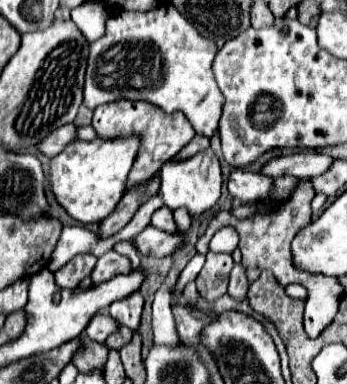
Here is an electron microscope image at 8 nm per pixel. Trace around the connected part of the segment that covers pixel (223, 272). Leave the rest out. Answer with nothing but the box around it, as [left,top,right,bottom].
[195,252,235,302]

